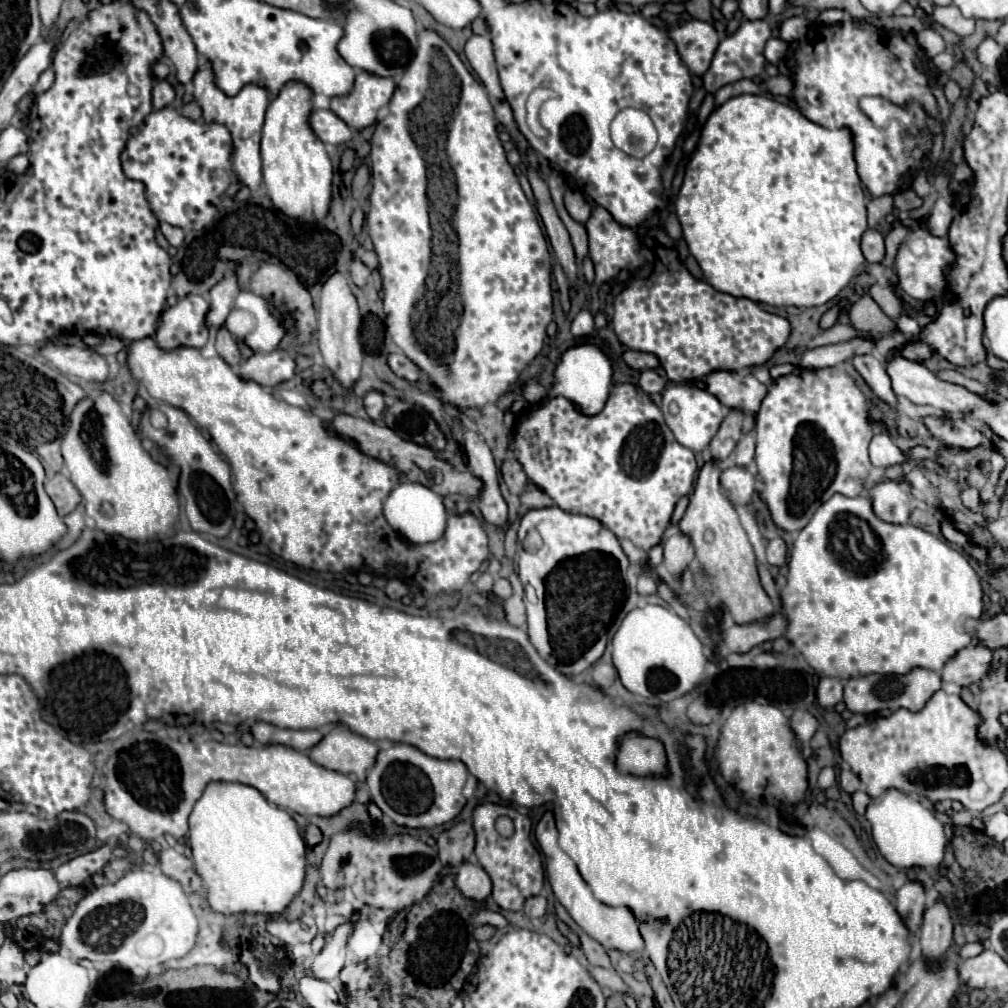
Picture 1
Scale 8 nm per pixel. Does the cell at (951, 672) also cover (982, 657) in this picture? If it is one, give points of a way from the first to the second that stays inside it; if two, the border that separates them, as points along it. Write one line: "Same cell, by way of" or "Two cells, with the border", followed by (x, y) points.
Same cell, by way of (976, 655)

